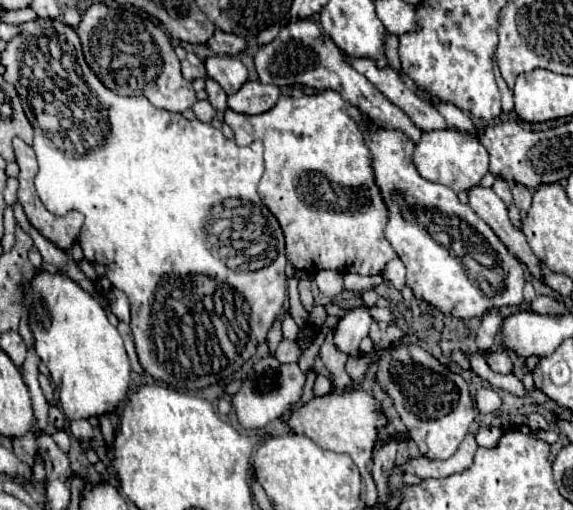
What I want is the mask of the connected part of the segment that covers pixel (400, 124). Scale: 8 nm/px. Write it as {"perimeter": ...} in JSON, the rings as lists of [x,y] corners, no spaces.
{"perimeter":[[[310,19],[290,21],[288,25],[284,25],[272,43],[258,49],[254,63],[262,83],[276,85],[276,87],[306,85],[312,89],[332,89],[332,91],[338,91],[344,97],[344,101],[348,101],[350,105],[356,105],[360,111],[372,117],[376,125],[384,125],[384,129],[400,129],[414,145],[420,141],[424,133],[412,123],[412,119],[400,107],[388,101],[362,73],[358,73],[352,65],[348,65],[346,57],[334,45],[334,41],[326,37],[320,31],[320,27]]]}

